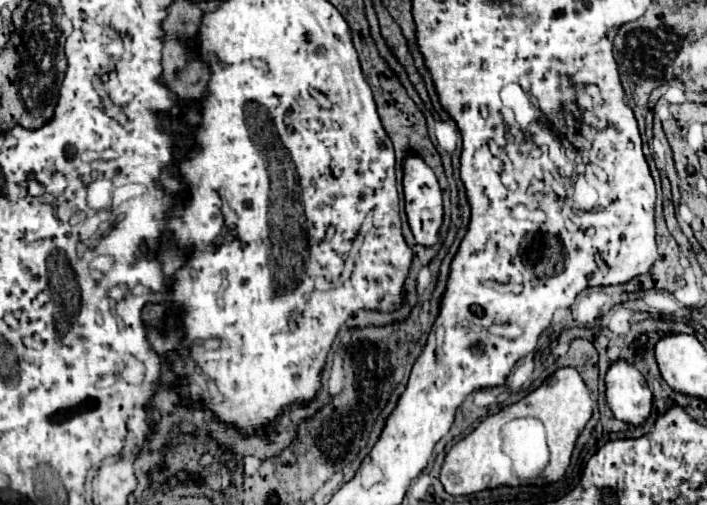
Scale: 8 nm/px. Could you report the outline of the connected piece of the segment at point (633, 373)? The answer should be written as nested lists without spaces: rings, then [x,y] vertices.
[[[616,360],[606,372],[606,402],[622,422],[642,424],[652,410],[652,392],[640,370],[628,360]]]

